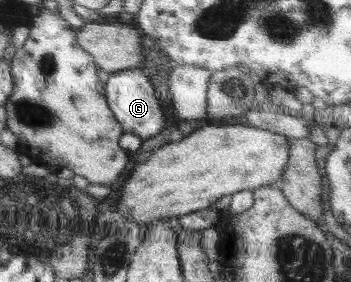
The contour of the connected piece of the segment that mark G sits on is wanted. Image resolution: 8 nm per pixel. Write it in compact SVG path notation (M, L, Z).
M131 68L113 72L104 84L104 88L106 89L106 100L108 101L109 107L111 108L116 121L122 127L123 134L133 133L144 141L161 133L164 127L166 127L165 113L163 113L163 108L161 108L159 92L155 90L151 78L145 75L141 68Z

